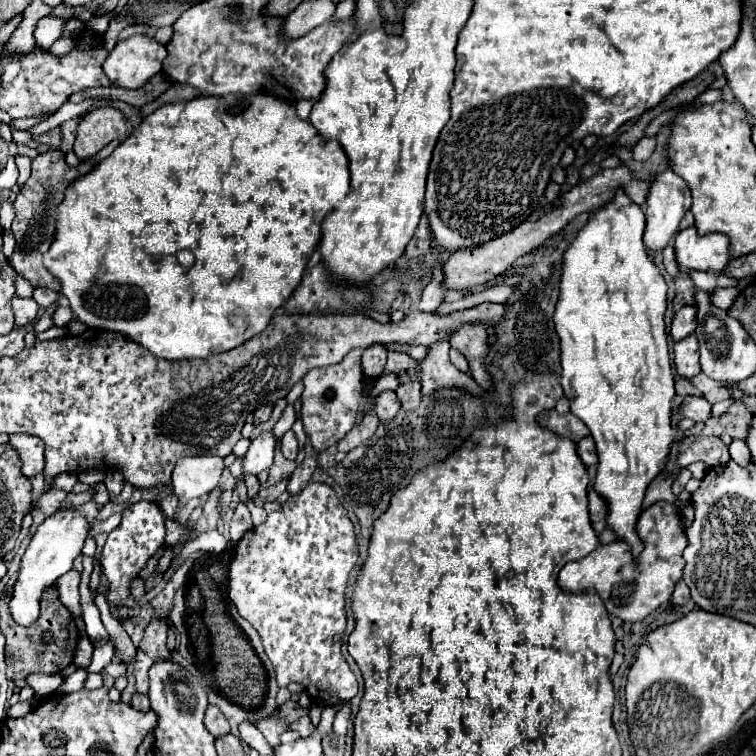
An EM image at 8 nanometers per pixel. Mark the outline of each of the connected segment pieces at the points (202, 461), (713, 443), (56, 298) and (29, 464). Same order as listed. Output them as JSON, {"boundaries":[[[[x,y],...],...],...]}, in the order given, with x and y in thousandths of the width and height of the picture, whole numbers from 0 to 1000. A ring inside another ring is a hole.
{"boundaries":[[[[263,601],[237,606],[226,627],[229,651],[237,659],[237,664],[247,664],[253,659],[276,653],[287,643],[292,624],[295,624],[295,606],[290,603]]],[[[922,577],[919,585],[896,603],[896,614],[901,619],[917,614],[917,611],[933,611],[935,616],[948,616],[948,614],[962,614],[964,598],[962,590],[948,579],[948,577]]],[[[46,381],[44,397],[46,397],[52,405],[67,405],[67,402],[73,402],[73,399],[81,402],[81,399],[83,399],[83,389],[70,386],[70,384],[62,384],[62,381]]],[[[15,574],[12,587],[17,587],[17,593],[25,598],[28,611],[30,611],[28,619],[30,619],[30,627],[36,632],[57,624],[60,590],[57,590],[54,579],[46,579],[46,577],[38,577],[38,574]]]]}

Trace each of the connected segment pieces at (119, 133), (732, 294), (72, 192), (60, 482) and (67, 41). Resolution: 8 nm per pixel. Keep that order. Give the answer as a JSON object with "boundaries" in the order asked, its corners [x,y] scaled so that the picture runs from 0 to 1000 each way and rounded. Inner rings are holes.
{"boundaries":[[[[128,143],[104,159],[97,201],[104,212],[115,212],[147,185],[165,183],[165,172],[165,153],[157,146]]],[[[956,381],[956,384],[946,384],[938,394],[940,394],[940,402],[948,405],[948,407],[964,407],[972,394],[975,394],[975,381]]],[[[306,124],[306,127],[271,127],[271,130],[266,127],[266,130],[258,130],[258,132],[250,132],[250,135],[218,138],[218,140],[213,140],[210,146],[205,146],[200,153],[194,153],[194,156],[184,164],[184,169],[179,169],[179,175],[176,175],[160,193],[155,193],[155,196],[147,201],[147,206],[142,206],[120,230],[112,230],[110,235],[99,238],[94,249],[89,249],[86,265],[83,265],[81,272],[75,275],[75,307],[73,307],[73,317],[70,317],[67,328],[65,328],[65,333],[60,336],[57,349],[60,349],[60,354],[62,354],[70,365],[78,368],[78,373],[81,373],[81,378],[83,378],[81,386],[83,386],[86,394],[91,397],[91,405],[94,405],[94,410],[99,413],[99,421],[102,421],[104,426],[112,426],[118,434],[134,434],[134,437],[157,439],[157,442],[173,447],[176,452],[184,452],[187,458],[192,458],[200,468],[205,468],[205,471],[210,471],[210,474],[218,474],[218,476],[271,474],[271,471],[276,471],[276,468],[292,468],[292,466],[300,466],[300,463],[306,463],[306,460],[321,455],[321,452],[327,452],[329,447],[335,447],[337,442],[343,442],[343,439],[353,431],[353,423],[358,423],[361,413],[364,413],[369,405],[374,405],[377,397],[385,392],[385,386],[396,378],[396,373],[398,373],[398,368],[401,368],[401,357],[403,357],[403,352],[406,352],[411,336],[417,333],[417,328],[419,328],[419,323],[422,323],[422,317],[425,317],[425,294],[430,291],[430,286],[433,286],[438,278],[443,278],[443,275],[448,272],[448,267],[451,267],[459,257],[462,257],[462,212],[459,212],[459,206],[456,206],[454,193],[451,193],[446,185],[430,185],[427,180],[422,180],[422,175],[419,175],[409,161],[403,161],[403,159],[398,159],[398,156],[393,153],[390,138],[385,138],[385,135],[374,135],[372,130],[364,130],[364,127],[356,127],[356,124],[321,124],[321,127],[308,127],[308,124]],[[239,328],[250,328],[250,331],[258,336],[258,349],[255,349],[253,354],[242,354],[242,352],[234,347],[234,339],[231,339],[231,336],[234,336]],[[202,336],[210,336],[210,339],[213,339],[213,347],[202,347],[202,344],[200,344]],[[171,386],[176,386],[179,394],[171,397],[171,394],[168,394]]],[[[78,627],[78,630],[73,632],[73,638],[70,638],[70,643],[83,646],[86,651],[94,651],[99,640],[102,640],[102,627]]],[[[78,50],[63,67],[75,71],[75,74],[83,74],[95,66],[98,58],[99,56],[93,50]]]]}

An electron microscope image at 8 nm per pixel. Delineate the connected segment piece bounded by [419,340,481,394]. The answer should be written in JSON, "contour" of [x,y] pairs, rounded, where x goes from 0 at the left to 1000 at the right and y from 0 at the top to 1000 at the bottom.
{"contour":[[[594,450],[570,455],[565,460],[565,471],[554,479],[557,484],[557,511],[560,521],[573,519],[575,513],[589,511],[607,511],[612,516],[620,516],[623,521],[634,521],[636,513],[612,492],[607,492],[594,479]]]}

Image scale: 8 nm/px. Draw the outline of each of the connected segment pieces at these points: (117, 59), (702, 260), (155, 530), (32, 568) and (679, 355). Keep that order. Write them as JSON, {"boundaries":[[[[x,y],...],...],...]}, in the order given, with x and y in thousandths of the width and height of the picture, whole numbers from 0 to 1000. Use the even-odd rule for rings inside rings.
{"boundaries":[[[[173,48],[155,56],[136,82],[136,95],[149,114],[187,116],[202,98],[213,95],[221,74],[216,58],[197,48]]],[[[917,299],[896,307],[893,336],[901,354],[930,360],[956,360],[967,344],[962,311],[946,307],[925,312]]],[[[184,661],[163,675],[160,693],[142,709],[139,725],[134,730],[134,749],[139,754],[142,767],[147,770],[142,783],[144,796],[157,802],[165,791],[171,791],[171,770],[184,762],[194,741],[213,725],[216,712],[218,712],[218,685],[205,664]]],[[[97,672],[75,675],[73,680],[62,683],[57,688],[57,693],[49,698],[49,704],[41,712],[41,720],[36,722],[36,728],[30,733],[20,783],[12,796],[17,820],[22,825],[41,828],[41,823],[46,823],[46,817],[52,815],[52,796],[54,796],[57,780],[62,775],[67,775],[78,762],[83,762],[86,757],[91,757],[97,751],[97,741],[107,733],[110,717],[115,714],[115,701],[118,701],[115,683]]],[[[919,442],[898,450],[898,455],[893,455],[890,460],[890,479],[896,487],[896,495],[903,500],[917,500],[919,495],[927,492],[925,484],[925,455]]]]}

